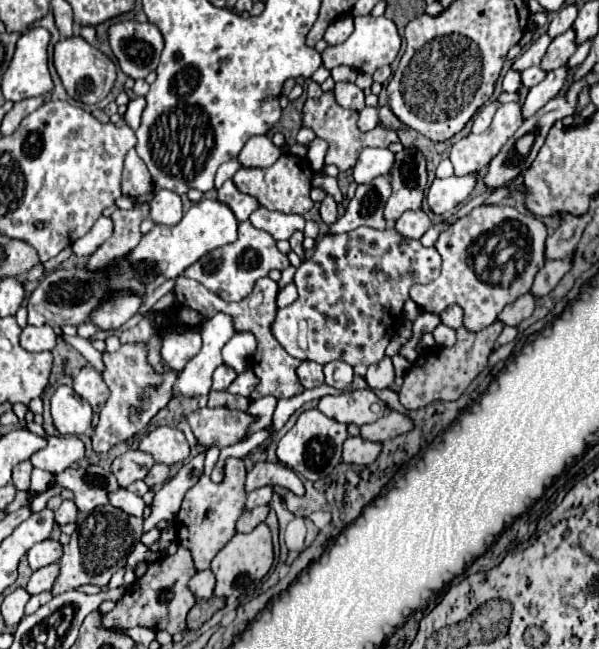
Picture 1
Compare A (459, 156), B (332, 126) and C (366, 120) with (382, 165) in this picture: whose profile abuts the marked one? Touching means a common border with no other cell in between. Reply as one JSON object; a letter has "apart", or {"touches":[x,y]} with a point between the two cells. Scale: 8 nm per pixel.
{"A":"apart","B":{"touches":[366,148]},"C":"apart"}

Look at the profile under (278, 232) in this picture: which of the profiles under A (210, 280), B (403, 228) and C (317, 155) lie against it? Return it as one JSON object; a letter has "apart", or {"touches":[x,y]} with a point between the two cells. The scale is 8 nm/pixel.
{"A":{"touches":[262,229]},"B":"apart","C":"apart"}

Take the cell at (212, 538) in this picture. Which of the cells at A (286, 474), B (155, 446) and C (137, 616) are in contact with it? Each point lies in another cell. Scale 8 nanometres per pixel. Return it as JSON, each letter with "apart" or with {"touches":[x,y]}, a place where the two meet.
{"A":{"touches":[244,483]},"B":"apart","C":{"touches":[191,555]}}

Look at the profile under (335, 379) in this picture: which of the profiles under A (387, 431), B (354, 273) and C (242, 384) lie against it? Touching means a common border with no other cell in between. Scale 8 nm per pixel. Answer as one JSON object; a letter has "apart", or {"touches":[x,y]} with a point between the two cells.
{"A":"apart","B":{"touches":[338,360]},"C":"apart"}

